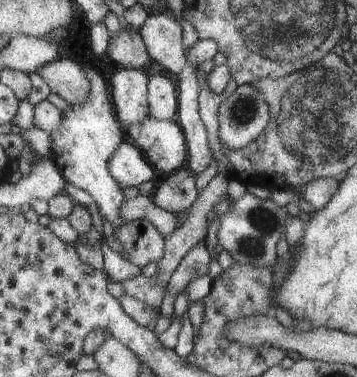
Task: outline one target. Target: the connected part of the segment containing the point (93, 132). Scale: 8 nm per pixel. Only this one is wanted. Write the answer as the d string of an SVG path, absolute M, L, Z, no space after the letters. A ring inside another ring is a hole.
M91 68L85 70L85 74L91 82L89 98L85 104L69 105L67 110L61 112L61 122L58 128L51 132L52 160L60 169L66 182L90 194L99 207L102 219L117 227L125 222L121 218L120 209L127 198L125 189L121 188L121 183L112 175L112 172L109 172L109 160L116 154L121 142L125 140L125 132L119 124L119 117L115 116L115 108L109 98L103 78Z

